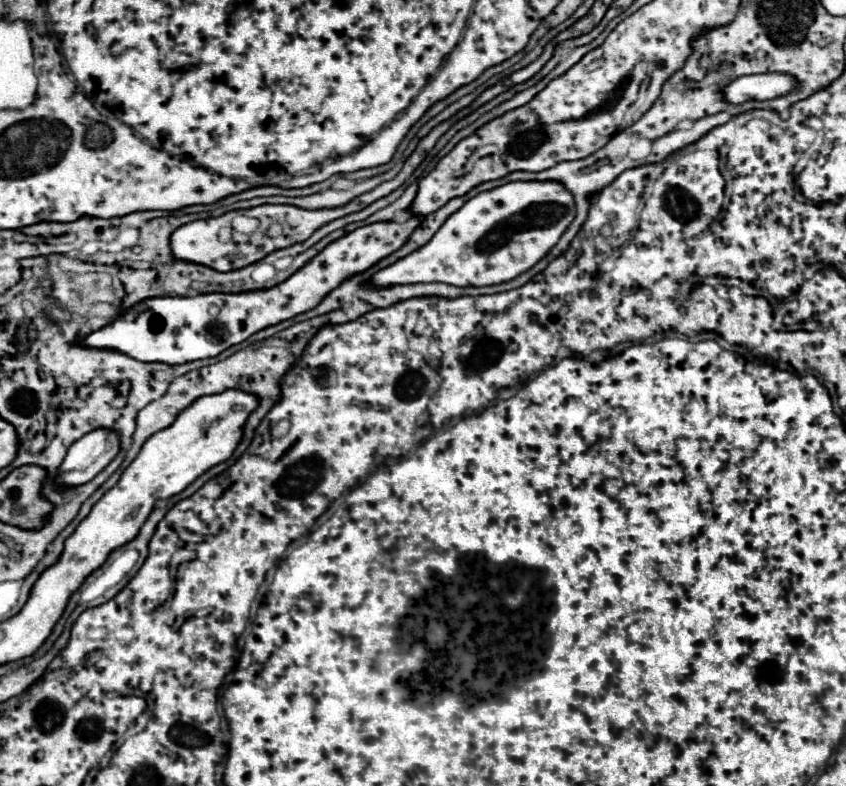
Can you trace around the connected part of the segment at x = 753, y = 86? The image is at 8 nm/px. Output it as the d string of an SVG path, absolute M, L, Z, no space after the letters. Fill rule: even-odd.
M763 73L763 75L745 75L737 77L723 87L723 97L731 105L739 105L749 99L765 101L791 93L797 87L795 79L785 73Z

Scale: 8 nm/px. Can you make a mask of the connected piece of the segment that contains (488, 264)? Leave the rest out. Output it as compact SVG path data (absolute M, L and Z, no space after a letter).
M515 181L479 193L453 213L435 237L415 253L377 271L367 283L375 289L441 281L457 287L511 281L543 259L575 217L573 195L557 181Z

